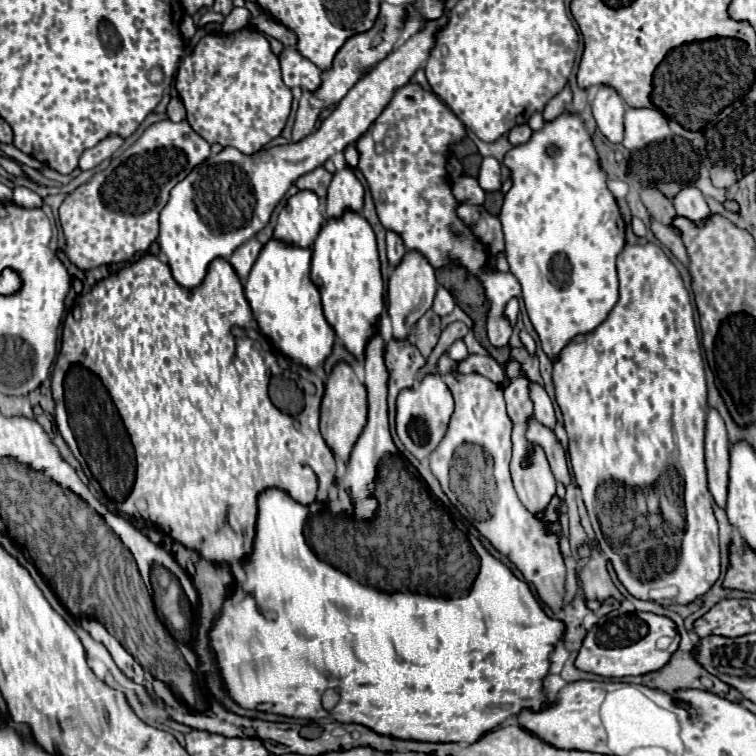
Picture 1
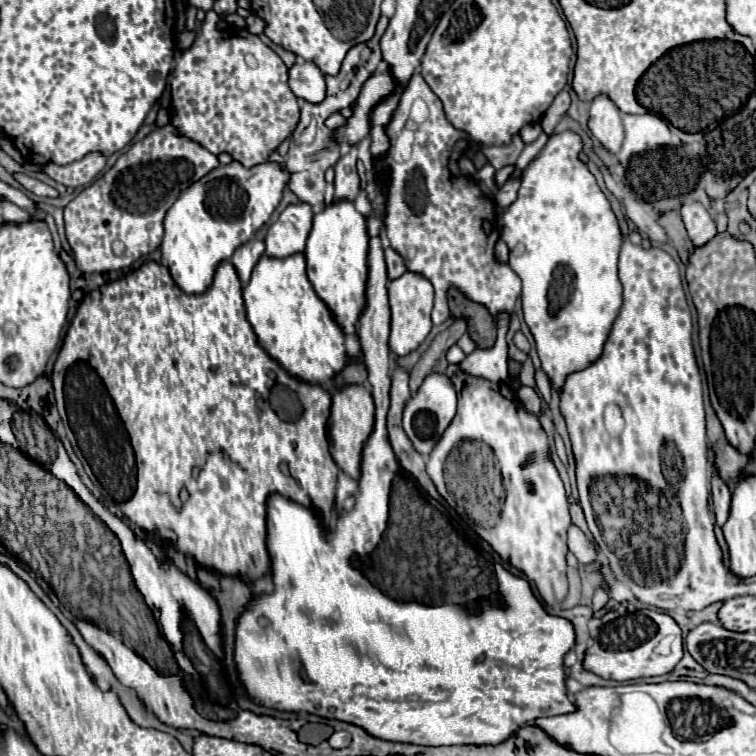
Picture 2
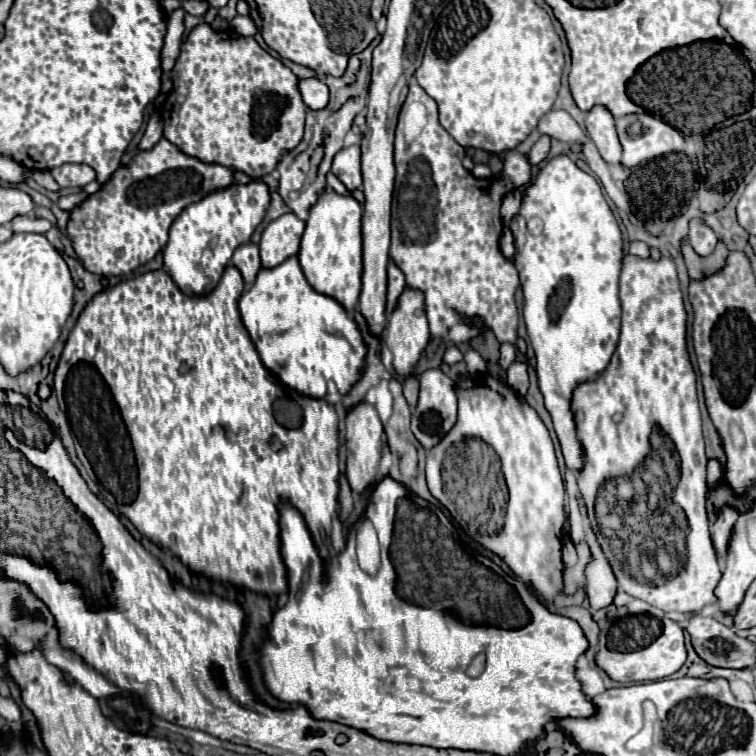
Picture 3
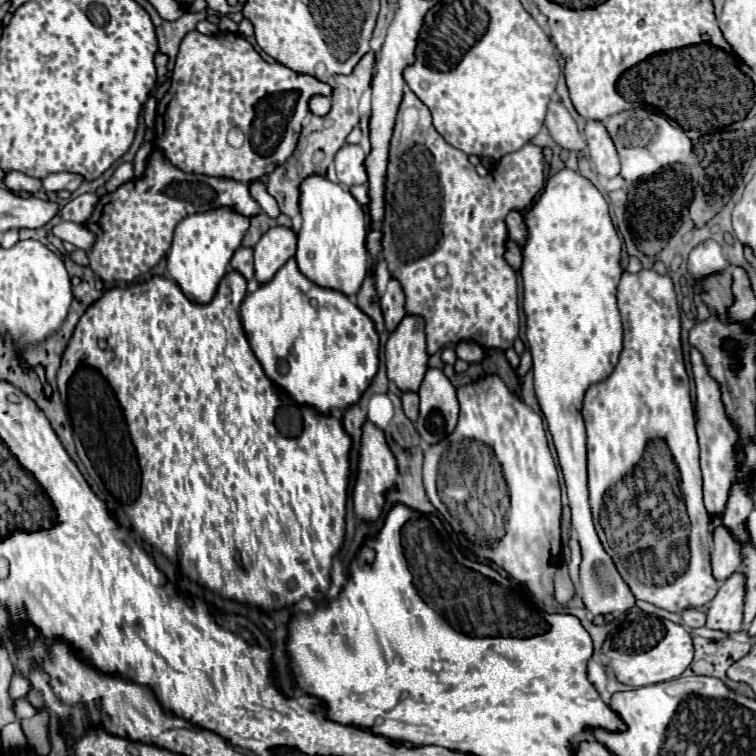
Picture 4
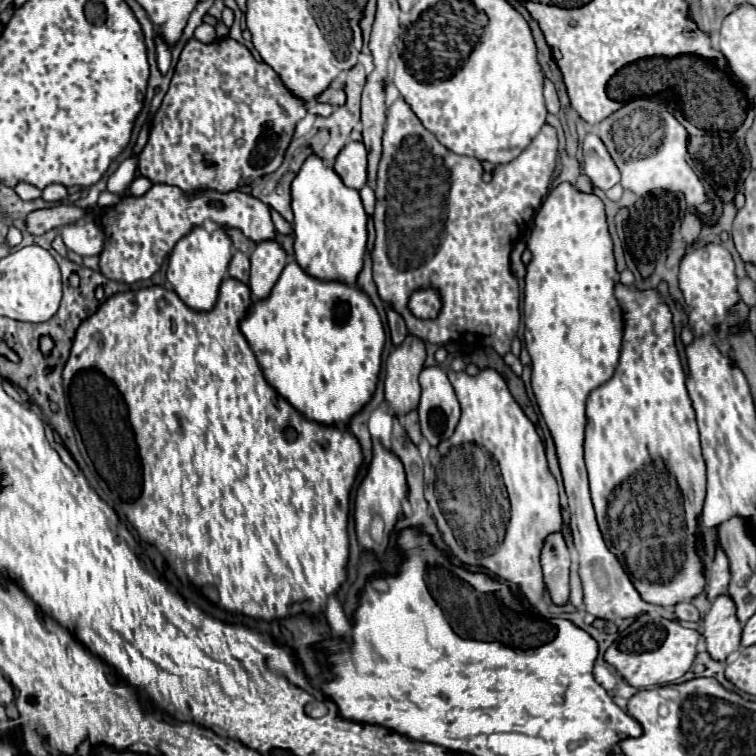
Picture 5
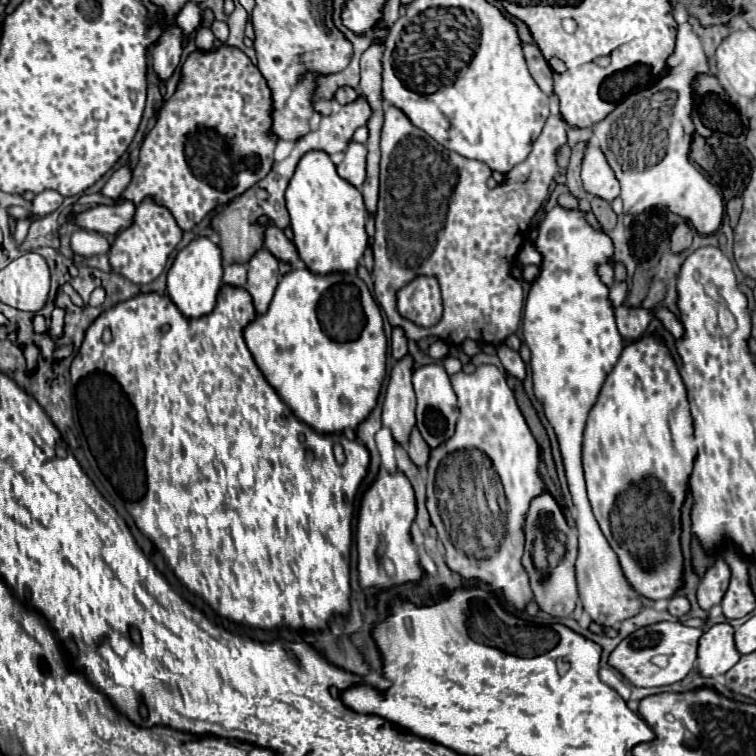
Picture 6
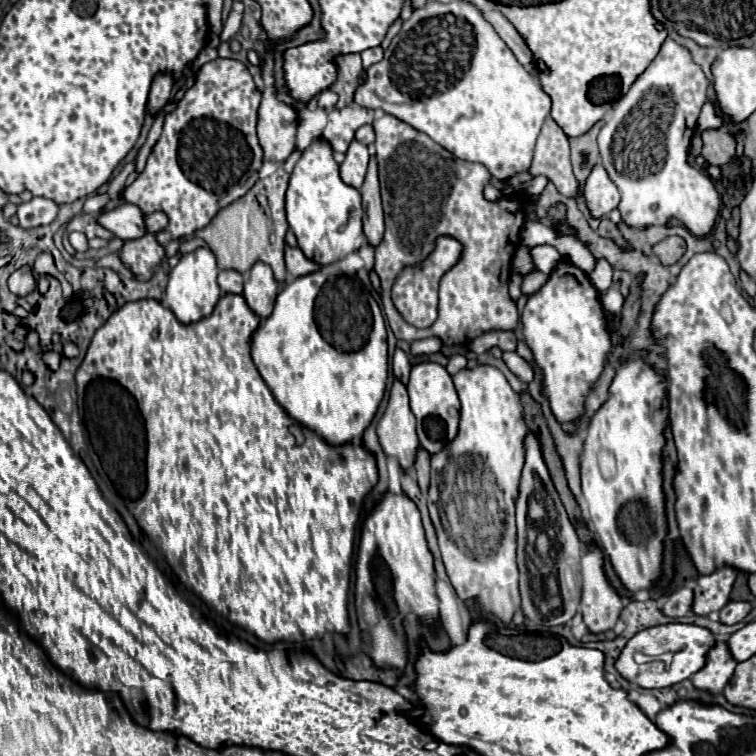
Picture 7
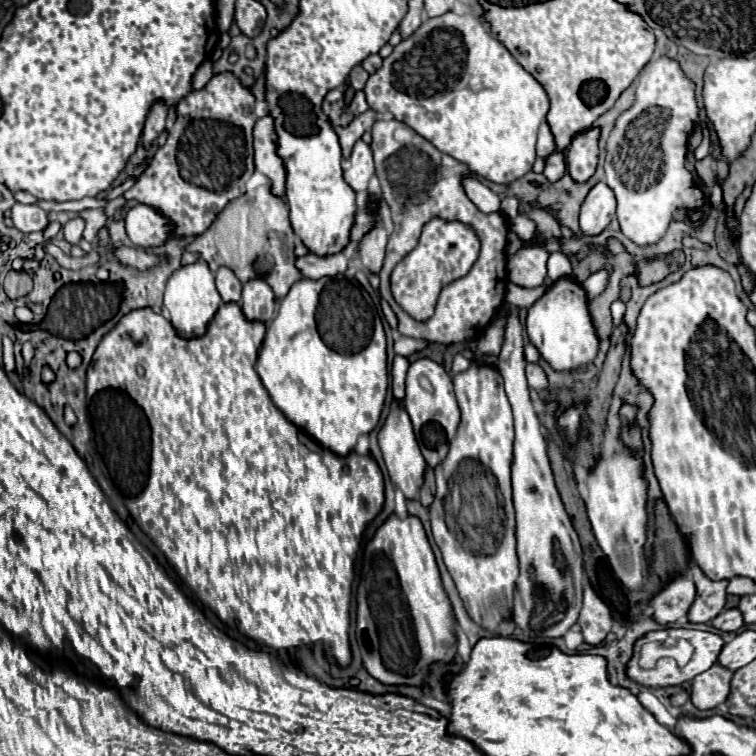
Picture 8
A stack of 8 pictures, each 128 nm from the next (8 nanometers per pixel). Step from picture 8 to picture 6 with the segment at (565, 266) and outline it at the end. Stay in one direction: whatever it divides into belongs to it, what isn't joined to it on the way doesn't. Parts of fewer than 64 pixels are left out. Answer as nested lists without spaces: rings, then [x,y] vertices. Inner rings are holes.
[[[526,242],[526,244],[522,246],[522,250],[520,250],[520,254],[518,254],[518,260],[520,260],[520,264],[524,264],[524,266],[528,266],[528,264],[542,266],[542,254],[540,254],[540,252],[536,250],[536,246],[530,244],[530,242]]]

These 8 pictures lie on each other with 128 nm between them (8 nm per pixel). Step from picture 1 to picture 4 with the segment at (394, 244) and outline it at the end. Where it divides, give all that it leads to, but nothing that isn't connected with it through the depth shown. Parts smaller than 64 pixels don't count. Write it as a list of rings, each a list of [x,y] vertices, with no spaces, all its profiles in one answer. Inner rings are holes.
[[[390,278],[384,294],[380,296],[380,308],[382,308],[384,320],[386,320],[388,332],[394,332],[398,328],[398,324],[402,322],[402,318],[406,316],[404,292],[400,290],[400,284],[394,278]]]

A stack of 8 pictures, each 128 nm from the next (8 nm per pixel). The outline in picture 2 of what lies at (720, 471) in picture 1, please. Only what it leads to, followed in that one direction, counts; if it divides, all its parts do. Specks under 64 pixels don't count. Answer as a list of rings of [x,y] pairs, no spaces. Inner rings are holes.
[[[716,474],[712,476],[712,498],[714,498],[716,524],[718,526],[724,526],[724,522],[730,516],[730,500],[732,500],[732,494],[730,494],[728,486]]]

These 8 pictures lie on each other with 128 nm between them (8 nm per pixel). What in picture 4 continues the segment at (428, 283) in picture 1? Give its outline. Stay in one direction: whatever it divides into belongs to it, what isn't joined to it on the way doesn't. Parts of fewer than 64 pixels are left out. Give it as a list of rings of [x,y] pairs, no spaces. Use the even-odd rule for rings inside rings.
[[[406,316],[386,344],[386,374],[400,392],[418,392],[428,370],[424,320]]]

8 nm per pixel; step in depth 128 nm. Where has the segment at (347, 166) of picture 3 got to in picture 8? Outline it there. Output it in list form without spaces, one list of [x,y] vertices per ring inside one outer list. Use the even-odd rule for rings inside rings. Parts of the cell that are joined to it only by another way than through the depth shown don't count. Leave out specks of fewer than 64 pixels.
[[[360,140],[352,150],[350,168],[344,172],[344,180],[352,186],[354,192],[364,192],[368,190],[368,182],[372,176],[374,176],[372,150],[364,140]]]

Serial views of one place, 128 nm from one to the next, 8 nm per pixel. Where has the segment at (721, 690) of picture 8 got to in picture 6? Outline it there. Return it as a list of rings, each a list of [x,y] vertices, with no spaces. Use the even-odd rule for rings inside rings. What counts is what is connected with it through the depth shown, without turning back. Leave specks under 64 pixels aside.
[[[714,624],[700,638],[698,646],[698,672],[704,678],[716,678],[726,674],[740,654],[734,646],[734,628],[730,624]]]

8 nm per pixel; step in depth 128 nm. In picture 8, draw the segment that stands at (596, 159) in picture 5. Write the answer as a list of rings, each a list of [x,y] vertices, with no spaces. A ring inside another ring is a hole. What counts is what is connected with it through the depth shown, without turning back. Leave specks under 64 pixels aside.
[[[598,182],[586,196],[580,210],[580,232],[586,236],[600,234],[608,228],[610,220],[616,216],[616,200],[612,190]]]

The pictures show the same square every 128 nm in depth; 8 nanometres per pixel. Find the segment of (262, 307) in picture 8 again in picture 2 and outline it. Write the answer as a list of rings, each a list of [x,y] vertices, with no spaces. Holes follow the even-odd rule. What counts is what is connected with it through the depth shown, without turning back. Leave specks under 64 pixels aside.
[[[290,204],[268,228],[266,256],[286,258],[304,250],[308,232],[312,228],[312,208],[308,204]]]

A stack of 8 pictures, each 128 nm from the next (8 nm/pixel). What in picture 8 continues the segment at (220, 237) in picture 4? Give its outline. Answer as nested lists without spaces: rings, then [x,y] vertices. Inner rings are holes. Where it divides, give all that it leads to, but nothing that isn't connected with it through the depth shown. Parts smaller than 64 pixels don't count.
[[[194,262],[190,266],[178,268],[166,284],[164,308],[170,312],[170,322],[172,322],[174,330],[184,340],[204,336],[206,328],[208,328],[210,320],[214,318],[216,310],[220,308],[220,304],[222,304],[222,298],[214,286],[214,274],[208,270],[206,262]]]

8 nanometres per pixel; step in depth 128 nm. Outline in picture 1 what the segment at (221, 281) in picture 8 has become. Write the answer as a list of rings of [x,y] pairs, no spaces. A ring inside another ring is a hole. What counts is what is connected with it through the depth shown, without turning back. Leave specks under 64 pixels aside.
[[[250,238],[240,248],[236,248],[234,254],[230,256],[230,264],[234,266],[234,270],[238,272],[238,276],[240,276],[242,282],[248,278],[254,262],[256,262],[256,258],[260,254],[260,250],[262,250],[262,244],[256,238]]]

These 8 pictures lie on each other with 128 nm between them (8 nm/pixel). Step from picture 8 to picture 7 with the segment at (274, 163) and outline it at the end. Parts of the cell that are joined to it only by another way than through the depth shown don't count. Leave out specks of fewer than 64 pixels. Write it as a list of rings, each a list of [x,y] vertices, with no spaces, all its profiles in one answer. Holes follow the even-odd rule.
[[[266,56],[262,66],[264,94],[258,110],[258,140],[264,150],[264,160],[284,164],[296,148],[296,110],[276,100],[272,78],[272,56]]]

